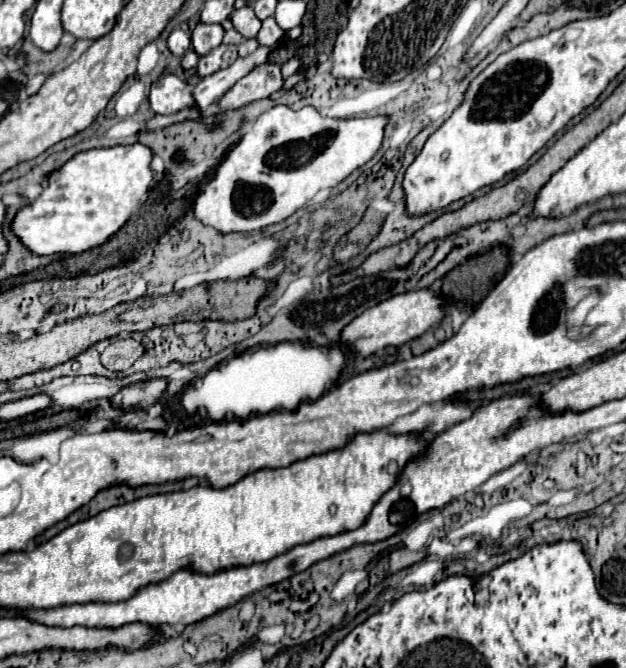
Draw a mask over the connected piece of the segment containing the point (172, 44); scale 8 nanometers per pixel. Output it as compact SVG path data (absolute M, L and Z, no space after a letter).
M174 29L168 37L168 47L176 57L184 57L190 49L192 49L192 41L190 41L190 33L182 31L182 29Z

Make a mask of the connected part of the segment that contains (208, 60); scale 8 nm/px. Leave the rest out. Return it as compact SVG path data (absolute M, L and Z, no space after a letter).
M218 45L216 49L212 49L206 57L200 57L198 61L198 75L206 77L212 75L216 71L222 71L226 67L230 67L238 57L238 47L236 45Z

